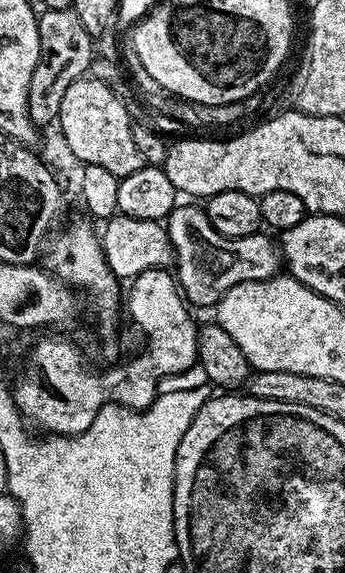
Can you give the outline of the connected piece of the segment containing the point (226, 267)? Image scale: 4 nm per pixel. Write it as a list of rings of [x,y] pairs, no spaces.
[[[178,204],[168,214],[166,219],[168,239],[174,255],[174,277],[187,301],[193,307],[215,307],[221,296],[234,284],[250,280],[267,280],[277,277],[282,266],[282,256],[277,245],[267,238],[267,233],[261,232],[227,238],[222,236],[210,224],[207,213],[196,206]]]

